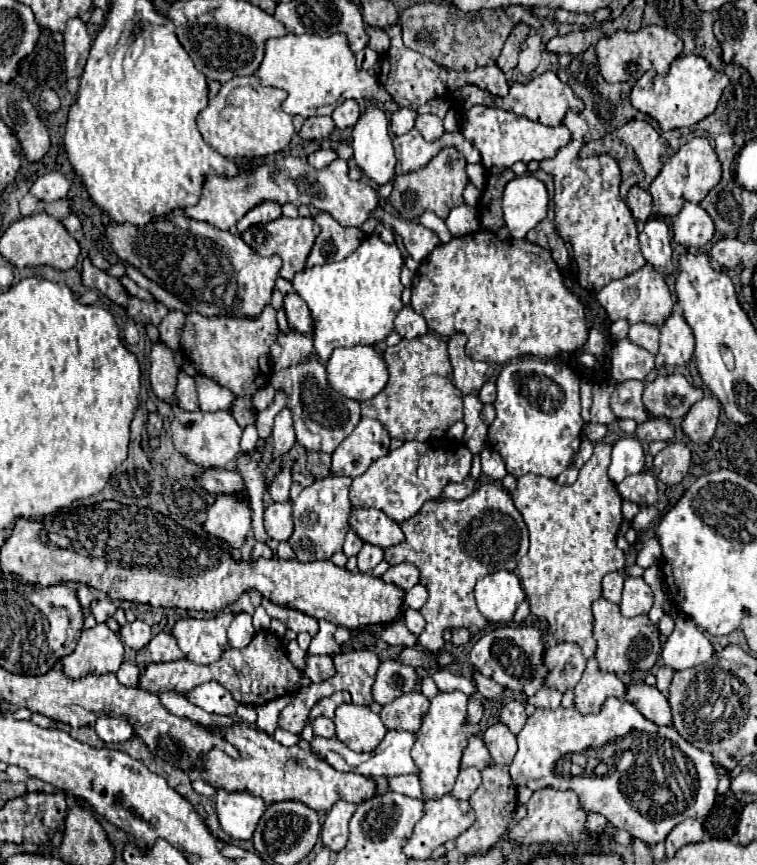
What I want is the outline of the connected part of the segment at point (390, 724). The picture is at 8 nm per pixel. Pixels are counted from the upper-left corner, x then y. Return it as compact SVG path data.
M410 692L396 698L392 704L382 706L380 718L388 730L418 732L430 700L422 692Z

